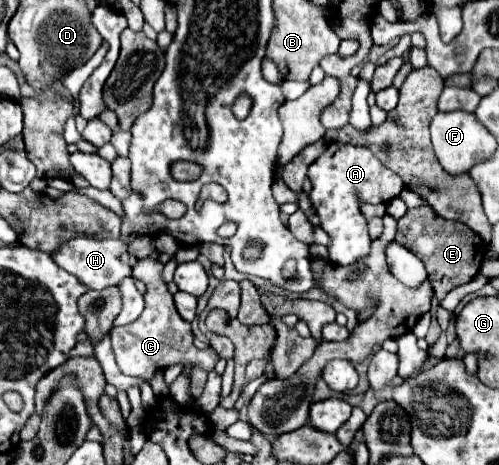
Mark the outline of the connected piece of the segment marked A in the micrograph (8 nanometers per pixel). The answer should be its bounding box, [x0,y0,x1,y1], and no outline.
[308,141,404,265]

